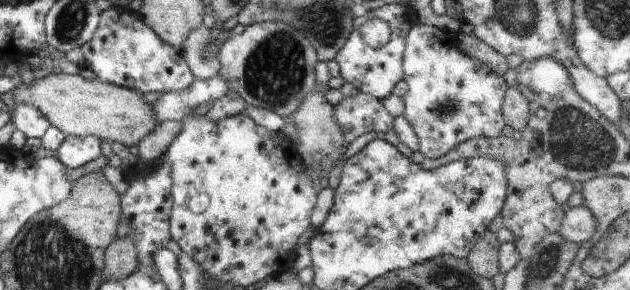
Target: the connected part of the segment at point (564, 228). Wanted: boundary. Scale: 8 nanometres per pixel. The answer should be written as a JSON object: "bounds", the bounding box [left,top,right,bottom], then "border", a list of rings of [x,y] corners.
{"bounds":[558,205,597,246],"border":[[[585,205],[571,207],[564,212],[563,224],[558,230],[563,240],[575,242],[580,246],[590,242],[591,236],[595,234],[597,220],[593,218],[591,210]]]}

